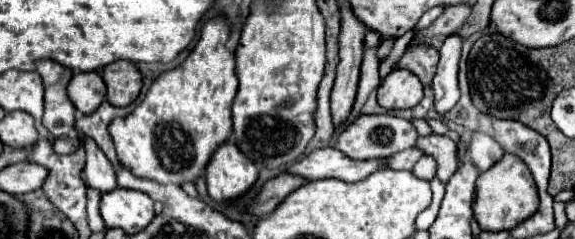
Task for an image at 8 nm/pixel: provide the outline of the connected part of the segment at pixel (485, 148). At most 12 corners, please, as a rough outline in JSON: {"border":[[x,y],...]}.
{"border":[[473,134],[469,154],[481,172],[495,166],[505,152],[491,136]]}

